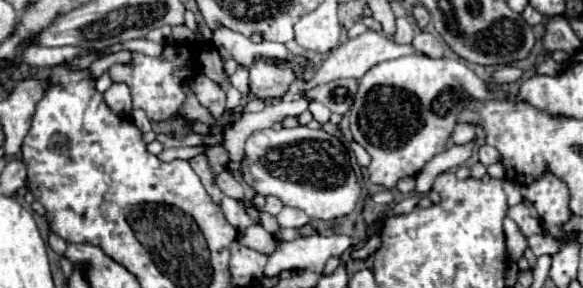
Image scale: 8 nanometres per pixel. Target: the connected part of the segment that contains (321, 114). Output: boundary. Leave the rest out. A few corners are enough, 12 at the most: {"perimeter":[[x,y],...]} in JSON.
{"perimeter":[[311,102],[309,112],[319,124],[329,122],[331,110]]}

